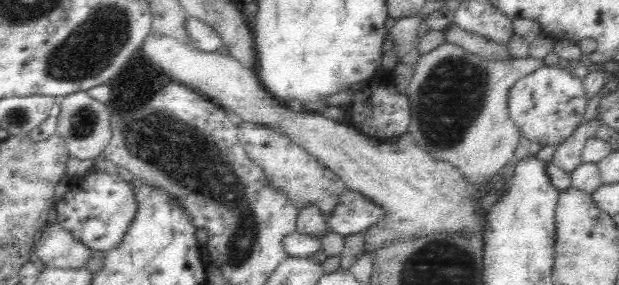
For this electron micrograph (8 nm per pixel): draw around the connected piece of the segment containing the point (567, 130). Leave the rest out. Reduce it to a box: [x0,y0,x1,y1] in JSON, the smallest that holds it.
[508,64,589,148]

